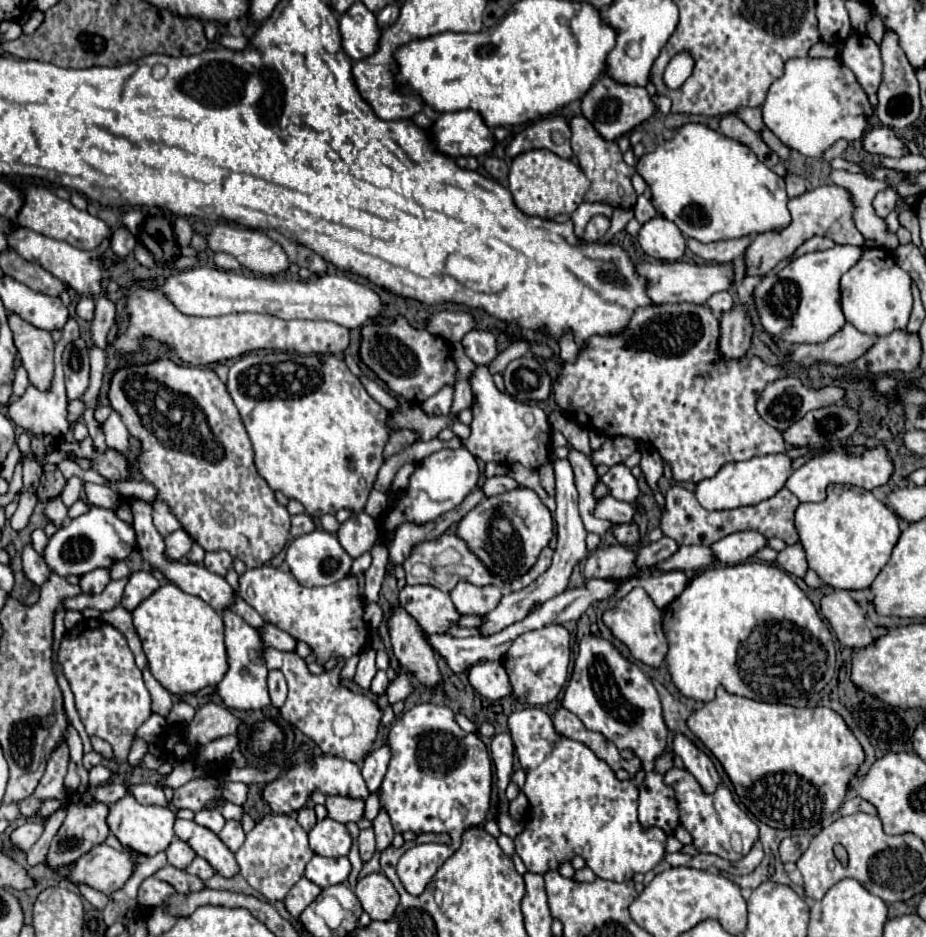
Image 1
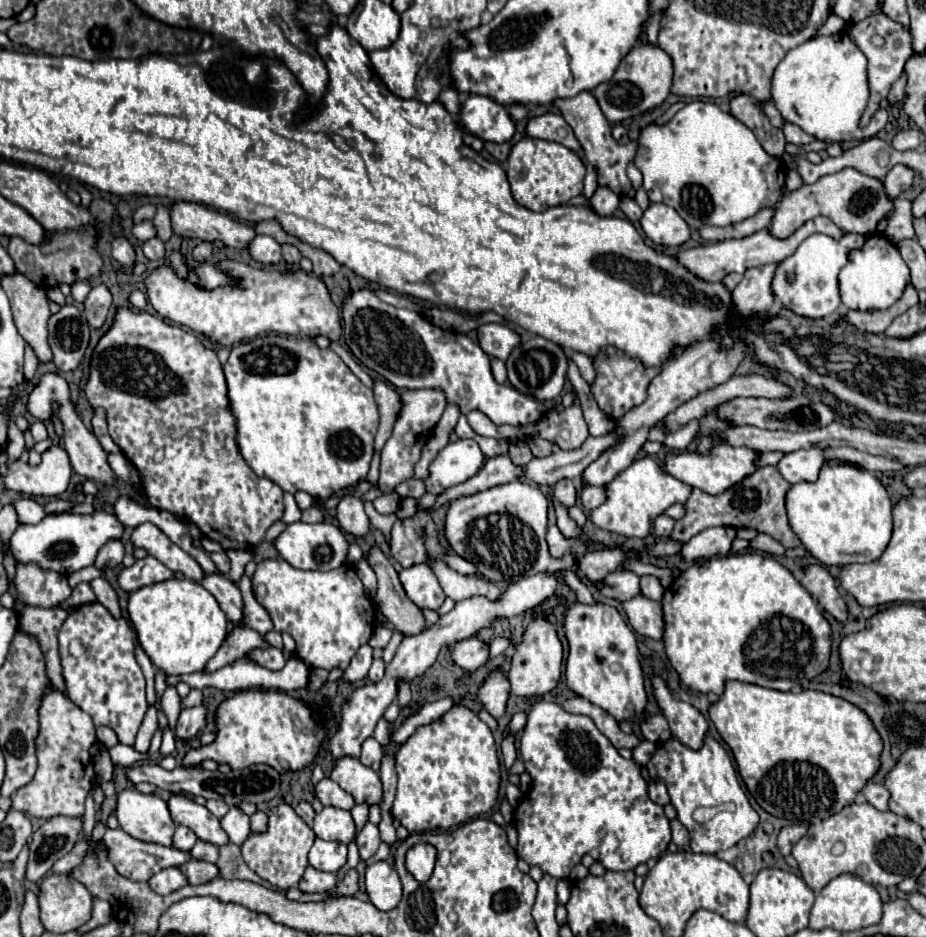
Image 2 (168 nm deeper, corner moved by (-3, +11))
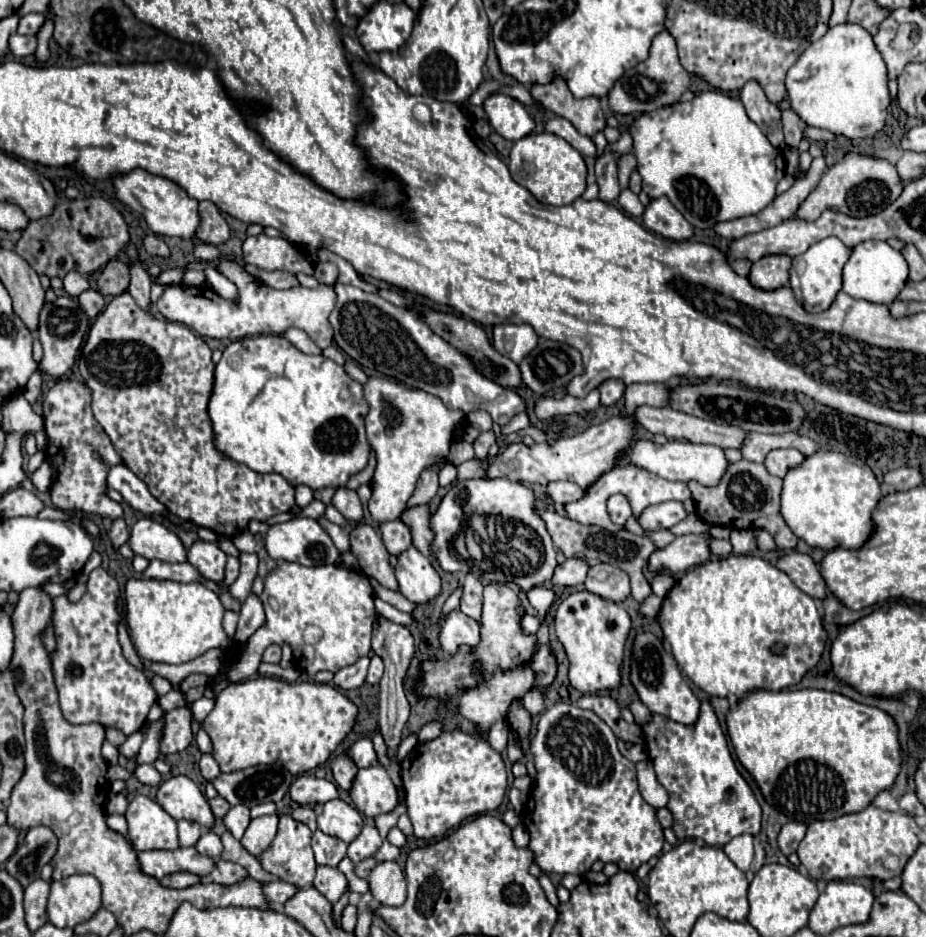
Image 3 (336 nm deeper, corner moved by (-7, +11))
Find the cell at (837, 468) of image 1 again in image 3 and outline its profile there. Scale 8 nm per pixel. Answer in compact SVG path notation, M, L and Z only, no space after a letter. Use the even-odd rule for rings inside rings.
M776 449L770 451L766 457L766 469L770 475L786 477L786 473L794 467L800 467L804 463L804 455L798 449Z

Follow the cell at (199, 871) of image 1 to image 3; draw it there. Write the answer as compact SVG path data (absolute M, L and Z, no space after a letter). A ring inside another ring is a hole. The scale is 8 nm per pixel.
M204 831L194 847L200 855L206 855L210 859L218 859L222 853L222 841L214 831Z

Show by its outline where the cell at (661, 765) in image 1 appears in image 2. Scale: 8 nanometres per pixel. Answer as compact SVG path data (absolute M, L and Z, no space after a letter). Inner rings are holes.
M644 739L638 747L634 747L634 749L632 749L632 759L634 759L638 765L646 765L654 751L656 751L656 745Z

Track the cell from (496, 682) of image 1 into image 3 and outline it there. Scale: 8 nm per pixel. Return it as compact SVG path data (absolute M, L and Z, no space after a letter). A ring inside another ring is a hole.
M460 609L452 611L446 617L446 623L440 631L440 645L444 653L454 655L462 645L476 649L478 643L480 643L480 625L474 619L466 617Z

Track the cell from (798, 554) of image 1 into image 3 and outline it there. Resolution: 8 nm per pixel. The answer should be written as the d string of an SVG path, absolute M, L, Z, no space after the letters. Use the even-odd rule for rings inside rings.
M734 529L730 535L730 543L734 547L734 553L752 553L758 549L756 537L750 529L740 529L740 531Z

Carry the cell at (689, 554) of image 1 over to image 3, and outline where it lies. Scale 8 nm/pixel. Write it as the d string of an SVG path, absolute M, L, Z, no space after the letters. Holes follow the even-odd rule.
M566 559L562 565L556 567L552 583L554 585L562 585L562 587L570 587L570 589L578 589L584 585L586 575L588 575L590 565L584 559Z

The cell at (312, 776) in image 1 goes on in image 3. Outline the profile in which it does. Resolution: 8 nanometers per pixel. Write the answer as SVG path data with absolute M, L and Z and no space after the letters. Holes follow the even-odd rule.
M382 765L358 769L350 787L350 797L356 809L366 817L388 813L398 805L396 787Z

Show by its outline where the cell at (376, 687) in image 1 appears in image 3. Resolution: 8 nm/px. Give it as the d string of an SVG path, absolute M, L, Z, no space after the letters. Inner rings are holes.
M374 655L374 657L372 657L372 661L370 661L370 669L368 669L366 683L370 683L370 685L374 685L374 683L380 683L380 679L382 679L382 673L384 673L384 663L382 663L382 659L380 659L378 655Z

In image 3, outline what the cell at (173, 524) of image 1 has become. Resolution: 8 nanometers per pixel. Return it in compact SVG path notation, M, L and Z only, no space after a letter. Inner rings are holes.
M58 381L48 395L44 397L44 429L48 435L48 447L46 447L46 459L56 467L58 477L50 489L52 495L52 503L58 509L66 509L66 511L82 511L86 515L102 515L102 517L110 517L110 519L120 519L122 517L122 505L108 499L104 495L106 491L106 467L118 465L122 463L122 457L114 451L110 437L104 433L102 425L94 419L92 409L90 409L90 391L86 385L78 383L78 381Z

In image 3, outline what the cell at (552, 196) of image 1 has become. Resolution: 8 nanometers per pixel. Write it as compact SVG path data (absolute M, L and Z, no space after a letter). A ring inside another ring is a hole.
M530 133L524 139L516 141L510 151L508 167L512 179L518 185L526 187L534 199L546 205L568 205L586 189L586 163L582 155L562 137L552 133Z

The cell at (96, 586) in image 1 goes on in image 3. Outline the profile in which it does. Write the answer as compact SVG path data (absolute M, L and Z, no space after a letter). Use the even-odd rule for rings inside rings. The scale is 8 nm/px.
M116 519L116 521L114 521L114 525L112 525L108 537L110 537L110 543L112 543L114 549L120 549L120 547L128 541L130 535L128 535L128 529L126 529L124 519Z

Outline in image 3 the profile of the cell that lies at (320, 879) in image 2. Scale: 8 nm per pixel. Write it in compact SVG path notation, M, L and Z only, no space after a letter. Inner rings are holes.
M318 867L312 887L318 889L330 903L336 903L340 899L340 895L348 889L348 881L346 881L344 873L340 873L334 867Z

